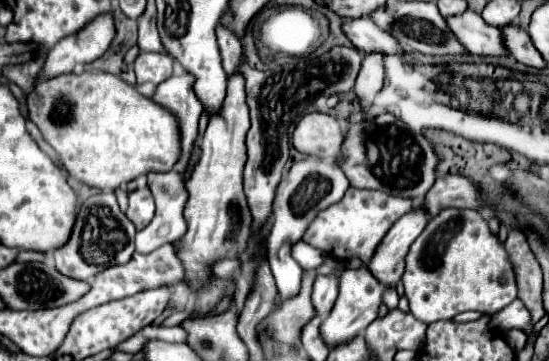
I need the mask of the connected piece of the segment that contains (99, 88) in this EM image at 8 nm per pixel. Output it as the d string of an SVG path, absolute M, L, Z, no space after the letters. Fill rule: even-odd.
M81 72L43 80L27 94L27 108L29 118L37 124L47 144L51 144L61 156L67 174L101 190L111 192L121 184L147 176L149 172L169 172L181 158L181 132L177 116L169 108L145 98L137 92L137 88L113 74Z

